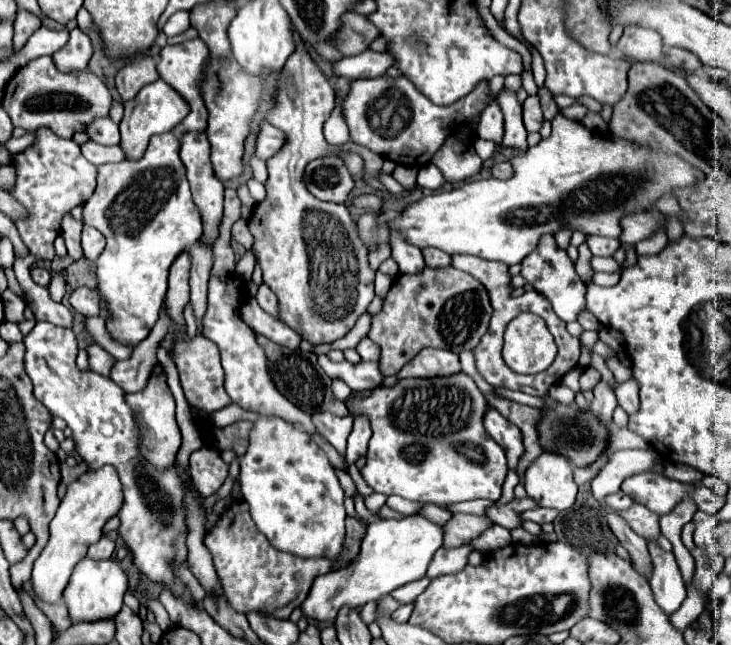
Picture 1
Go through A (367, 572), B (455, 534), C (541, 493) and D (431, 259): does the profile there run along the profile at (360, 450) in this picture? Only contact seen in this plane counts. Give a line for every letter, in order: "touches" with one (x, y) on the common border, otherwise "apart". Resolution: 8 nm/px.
A: apart
B: apart
C: apart
D: apart

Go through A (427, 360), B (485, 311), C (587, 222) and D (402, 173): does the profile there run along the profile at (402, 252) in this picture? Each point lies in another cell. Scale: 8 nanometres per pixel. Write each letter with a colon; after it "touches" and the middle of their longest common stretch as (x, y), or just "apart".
A: apart
B: touches (413, 274)
C: touches (404, 239)
D: apart

